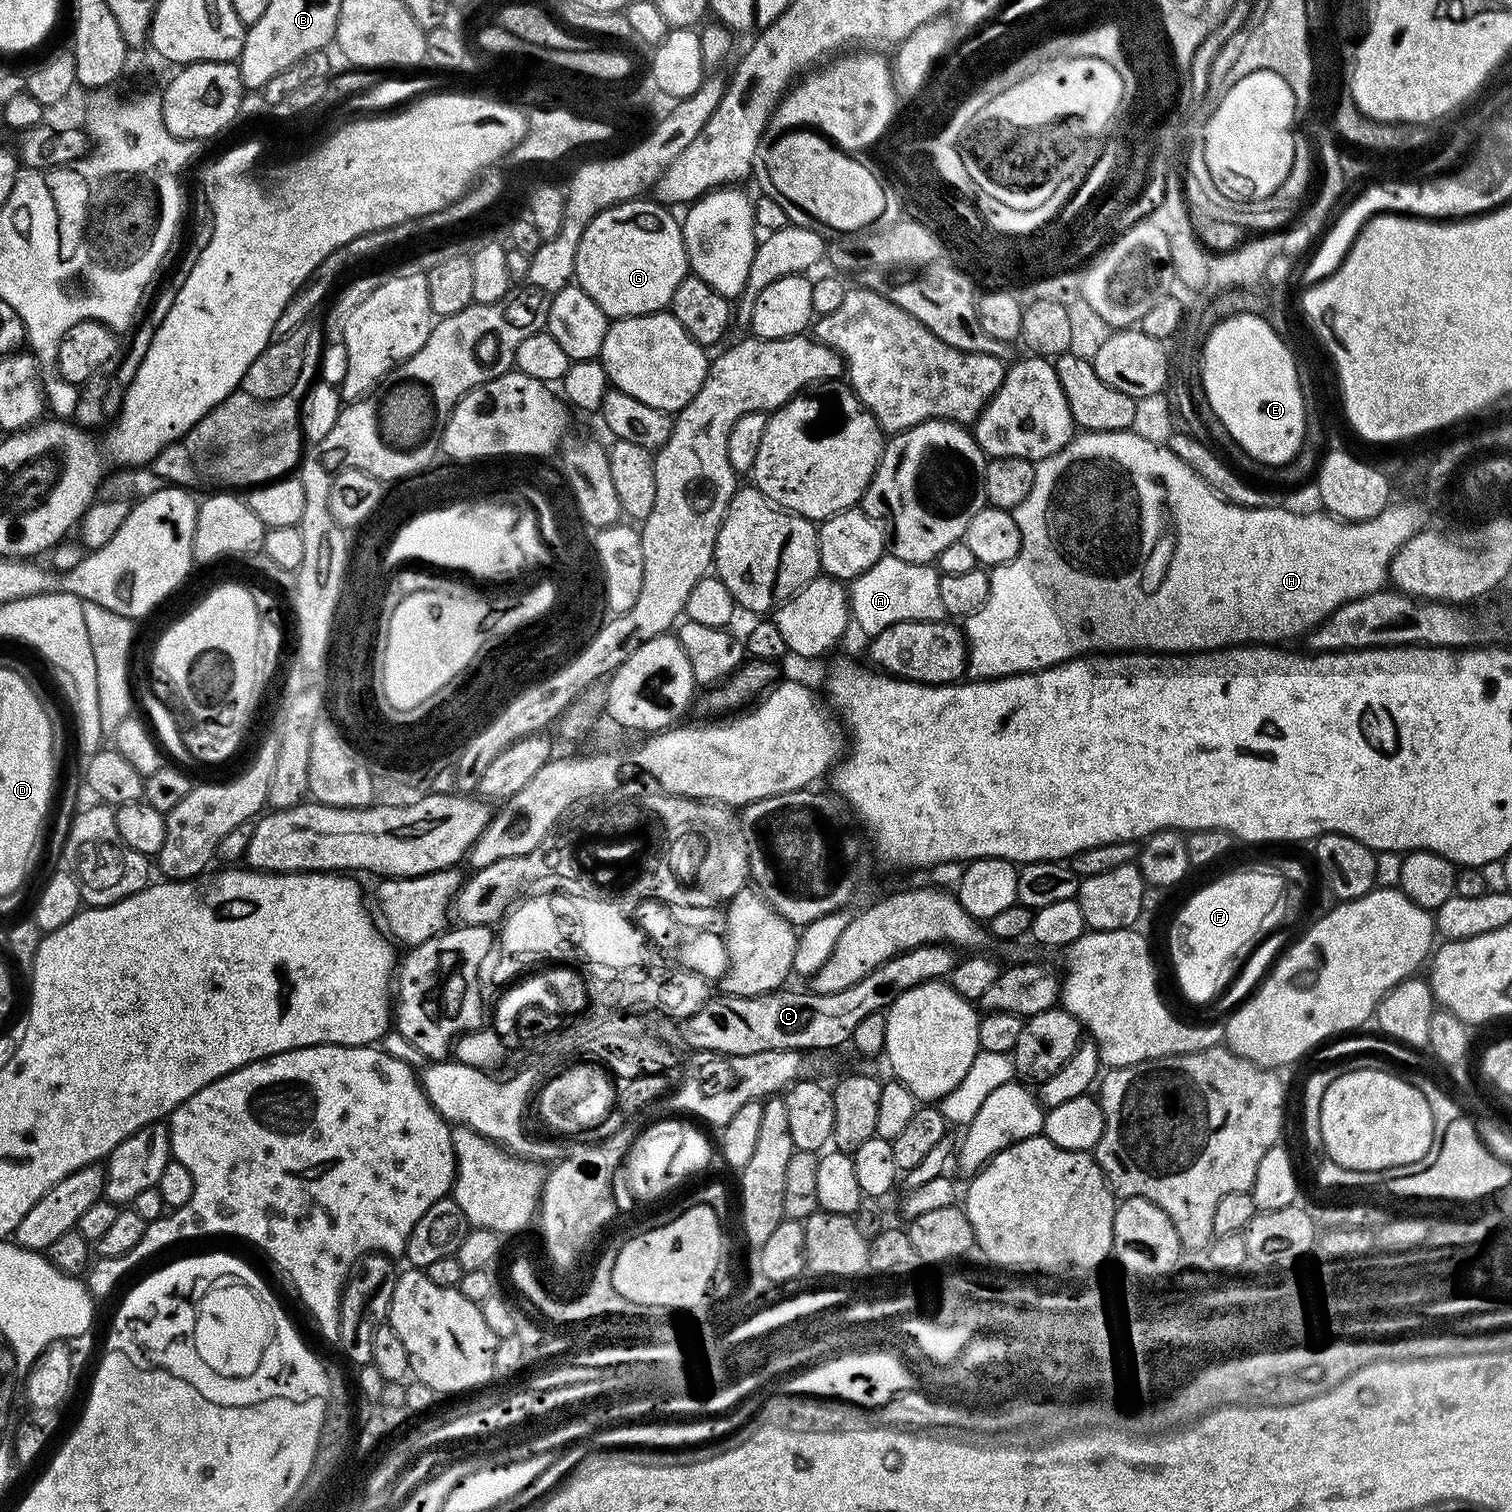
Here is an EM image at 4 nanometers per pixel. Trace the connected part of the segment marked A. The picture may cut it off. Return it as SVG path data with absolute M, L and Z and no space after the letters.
M885 554L870 570L851 581L849 585L849 609L855 627L857 624L866 634L865 637L871 638L880 634L887 626L896 625L898 622L945 619L942 598L939 597L939 581L939 571L933 565L906 563L890 554Z

